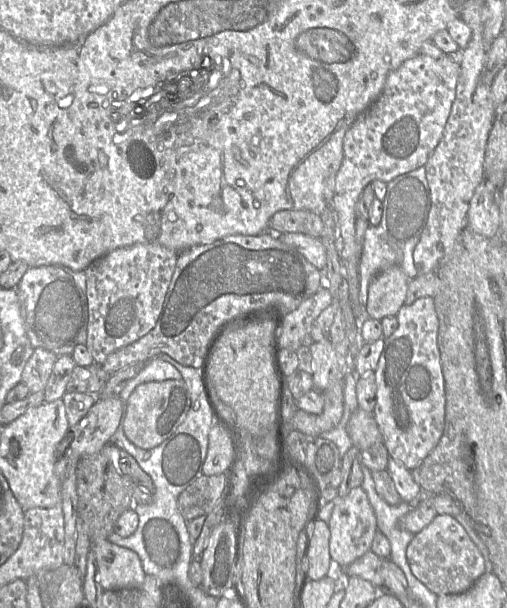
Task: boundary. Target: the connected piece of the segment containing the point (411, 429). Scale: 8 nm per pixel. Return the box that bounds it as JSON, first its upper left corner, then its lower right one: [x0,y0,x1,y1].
[373,296,445,470]

